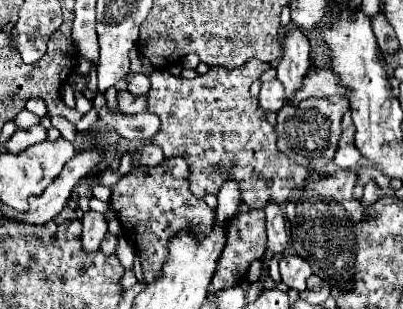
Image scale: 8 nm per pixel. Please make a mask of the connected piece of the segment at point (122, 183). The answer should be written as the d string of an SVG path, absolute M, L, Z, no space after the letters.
M167 158L159 166L137 166L133 172L121 176L119 182L113 184L111 188L113 190L111 206L121 222L121 230L125 236L131 238L135 250L143 254L141 264L143 264L146 284L153 284L161 277L162 266L167 257L167 240L171 240L175 232L187 232L187 228L191 228L191 232L199 232L199 236L203 236L203 232L209 232L211 224L215 224L215 212L207 206L205 200L195 198L191 194L187 176L189 176L189 166L185 164L185 160Z

